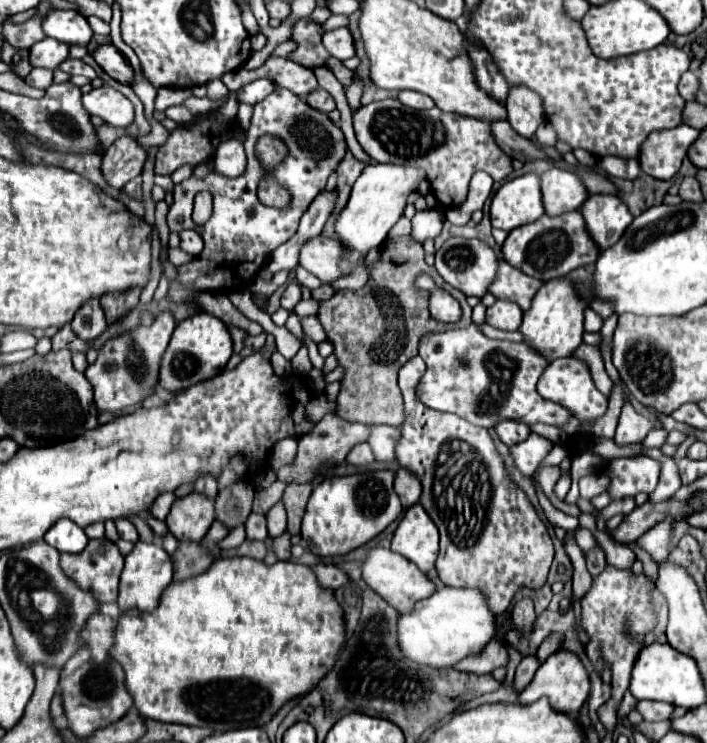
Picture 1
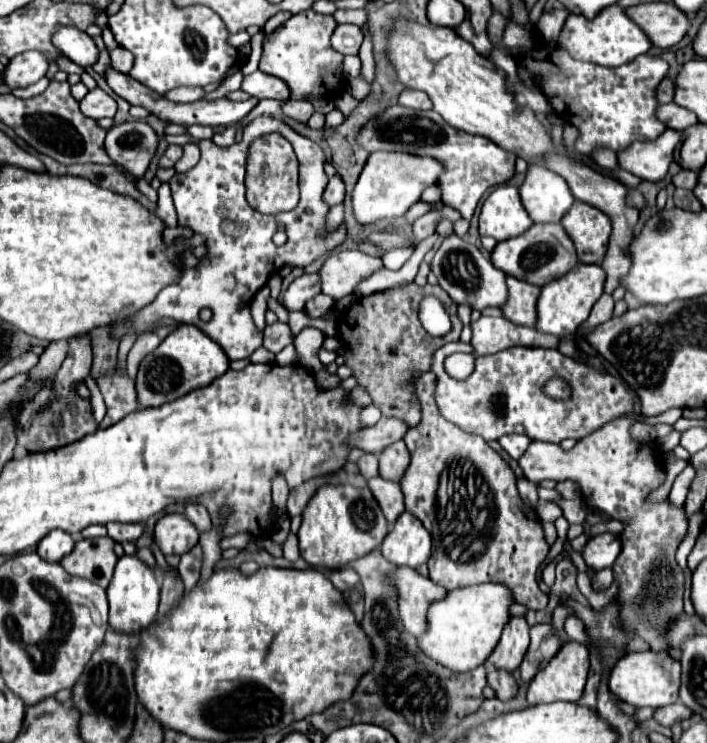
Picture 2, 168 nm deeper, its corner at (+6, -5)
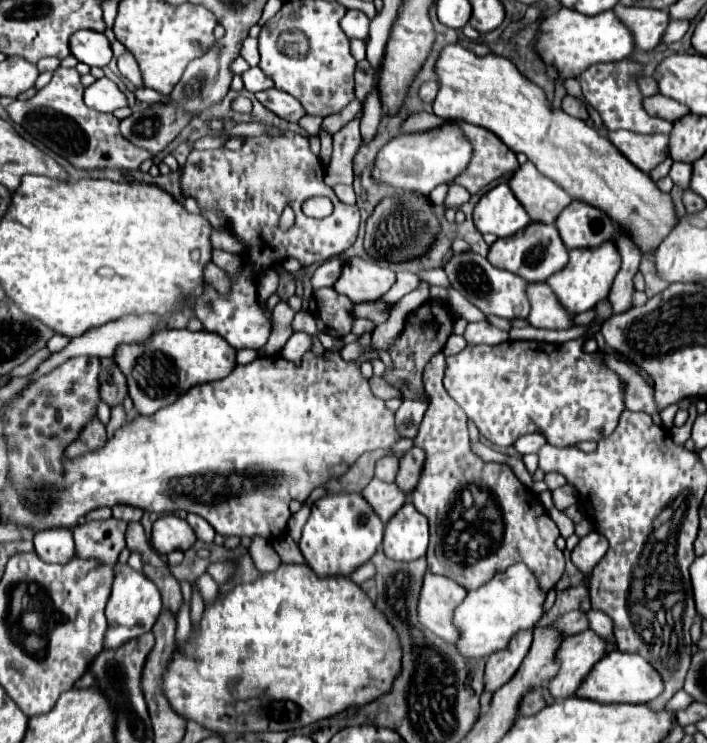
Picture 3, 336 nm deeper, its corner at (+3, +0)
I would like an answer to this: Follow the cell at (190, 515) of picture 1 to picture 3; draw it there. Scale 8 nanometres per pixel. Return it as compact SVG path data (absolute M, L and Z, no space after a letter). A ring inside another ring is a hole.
M174 514L158 518L152 526L152 546L160 554L170 554L174 550L188 550L196 542L196 534L190 524Z

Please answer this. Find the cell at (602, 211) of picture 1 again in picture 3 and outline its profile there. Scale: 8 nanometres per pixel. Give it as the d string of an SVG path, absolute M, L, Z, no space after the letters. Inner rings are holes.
M570 202L560 218L556 218L556 228L568 250L574 248L598 248L612 240L616 232L610 216L586 202Z

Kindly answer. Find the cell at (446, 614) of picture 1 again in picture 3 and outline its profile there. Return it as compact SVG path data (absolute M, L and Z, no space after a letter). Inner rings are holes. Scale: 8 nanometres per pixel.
M510 566L506 572L496 574L484 586L468 592L464 602L456 606L452 622L458 630L458 640L454 642L454 648L464 658L486 658L492 652L504 650L516 630L534 628L534 624L542 618L544 598L546 596L540 594L536 578L532 578L528 566Z

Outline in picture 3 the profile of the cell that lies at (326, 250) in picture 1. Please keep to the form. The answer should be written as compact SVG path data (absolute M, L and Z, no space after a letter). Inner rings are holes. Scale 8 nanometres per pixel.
M360 256L344 260L342 274L334 290L348 296L352 302L368 302L382 298L396 282L396 274L386 262L374 262Z

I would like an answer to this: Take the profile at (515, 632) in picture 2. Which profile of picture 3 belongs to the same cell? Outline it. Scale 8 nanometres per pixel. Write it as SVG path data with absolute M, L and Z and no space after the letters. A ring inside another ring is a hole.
M520 630L518 634L512 636L506 650L494 652L486 658L486 672L484 672L486 690L490 692L498 690L516 674L516 670L520 668L522 660L530 650L530 644L532 644L532 630Z

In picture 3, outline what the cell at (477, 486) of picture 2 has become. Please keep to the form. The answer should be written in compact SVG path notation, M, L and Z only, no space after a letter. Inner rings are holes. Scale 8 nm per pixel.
M440 352L424 370L430 402L414 438L414 446L426 452L420 480L410 498L430 522L428 570L452 578L466 590L476 590L496 572L522 562L536 576L540 590L548 592L564 572L564 556L554 544L560 536L558 526L510 466L484 462L470 450L468 418L444 390L444 368Z

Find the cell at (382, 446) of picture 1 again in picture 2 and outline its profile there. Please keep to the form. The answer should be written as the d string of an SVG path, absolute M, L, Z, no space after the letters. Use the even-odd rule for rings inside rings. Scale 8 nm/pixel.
M397 441L379 453L379 475L399 483L401 475L405 475L405 467L409 467L409 451L403 441Z

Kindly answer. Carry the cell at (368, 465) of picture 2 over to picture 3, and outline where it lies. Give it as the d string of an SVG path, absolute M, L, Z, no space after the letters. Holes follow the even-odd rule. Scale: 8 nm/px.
M384 456L376 462L376 478L384 480L384 482L394 482L396 478L396 466L398 466L398 458L396 456Z

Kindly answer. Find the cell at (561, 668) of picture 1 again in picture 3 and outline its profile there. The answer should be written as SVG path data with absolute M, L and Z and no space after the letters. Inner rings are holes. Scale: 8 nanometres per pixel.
M592 630L566 638L556 654L560 670L548 682L550 694L554 698L574 696L584 678L588 676L588 672L604 656L604 652L606 652L606 642L598 638Z

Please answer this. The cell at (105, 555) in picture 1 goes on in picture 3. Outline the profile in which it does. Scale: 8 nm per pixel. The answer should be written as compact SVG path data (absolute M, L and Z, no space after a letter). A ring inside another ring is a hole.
M116 518L76 526L72 530L76 542L76 558L98 560L114 568L120 550L126 546L124 542L126 526L128 526L126 522L120 522Z

